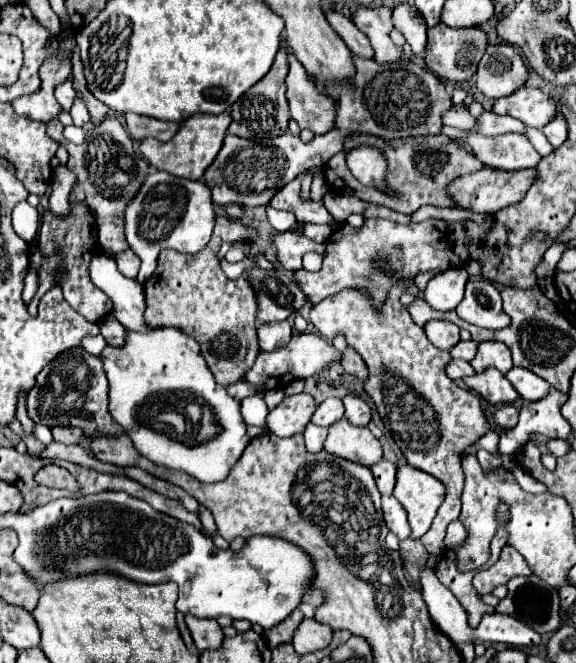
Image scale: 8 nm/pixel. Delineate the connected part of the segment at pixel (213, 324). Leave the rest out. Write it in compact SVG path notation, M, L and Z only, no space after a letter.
M217 215L213 237L201 253L183 255L183 253L175 253L171 249L165 249L159 255L159 265L157 265L155 273L143 285L145 303L147 303L143 317L145 317L147 327L179 327L179 329L185 329L185 333L195 337L195 341L201 345L201 353L203 353L215 381L219 381L219 385L223 385L223 387L229 383L241 381L243 373L247 369L251 369L251 365L259 353L257 323L255 323L257 321L257 293L245 275L241 275L237 279L229 279L219 267L217 253L225 241L249 243L255 239L255 235L257 235L255 229L245 227L237 221L231 221L227 215Z

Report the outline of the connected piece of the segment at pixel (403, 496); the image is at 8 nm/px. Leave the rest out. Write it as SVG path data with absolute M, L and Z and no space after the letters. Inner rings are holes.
M403 465L397 469L397 485L393 495L407 511L411 537L419 539L429 531L433 517L445 499L445 485L421 469Z

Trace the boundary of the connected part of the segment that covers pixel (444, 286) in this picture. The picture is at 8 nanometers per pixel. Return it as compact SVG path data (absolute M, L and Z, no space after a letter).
M451 267L427 283L423 297L437 311L451 311L463 299L467 279L469 275L463 267Z

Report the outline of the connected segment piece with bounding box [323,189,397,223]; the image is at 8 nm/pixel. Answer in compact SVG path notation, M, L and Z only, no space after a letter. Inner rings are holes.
M333 189L325 195L323 205L339 223L343 223L351 213L359 213L363 217L385 217L385 219L397 217L397 213L393 213L387 207L379 207L379 205L373 205L369 201L361 201L359 197L353 197L353 195L335 193Z

